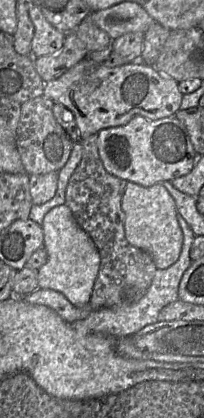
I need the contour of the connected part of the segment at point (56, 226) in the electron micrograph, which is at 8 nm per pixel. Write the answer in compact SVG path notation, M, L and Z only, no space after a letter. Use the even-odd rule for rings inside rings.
M66 204L52 208L45 215L41 227L44 235L43 248L48 254L48 260L37 270L39 288L62 293L76 307L86 306L100 267L97 247L79 226Z

